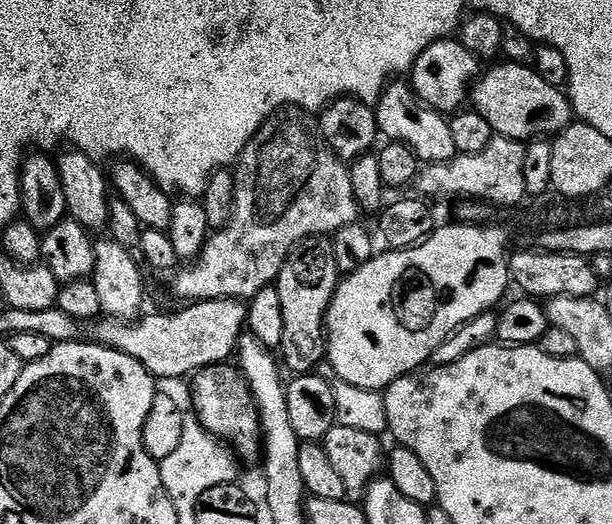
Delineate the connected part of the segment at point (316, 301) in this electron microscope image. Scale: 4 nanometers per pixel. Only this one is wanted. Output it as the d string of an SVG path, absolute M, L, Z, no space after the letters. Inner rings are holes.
M330 236L306 237L295 246L281 267L277 288L281 295L281 312L285 314L285 336L281 338L278 352L282 364L286 368L288 365L292 374L307 375L318 370L315 368L319 364L324 364L327 355L327 308L331 306L340 280Z

